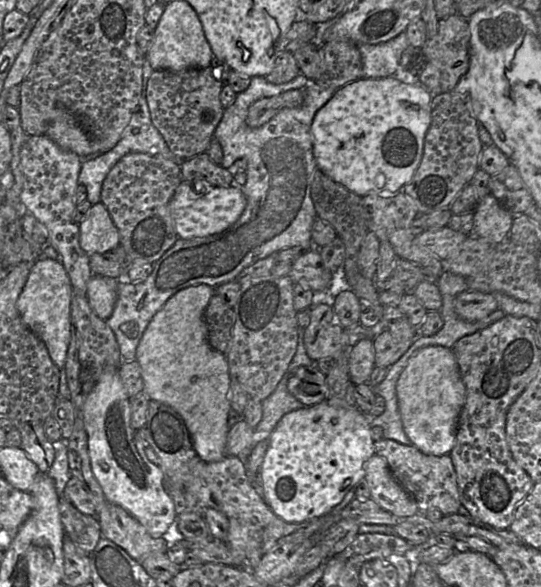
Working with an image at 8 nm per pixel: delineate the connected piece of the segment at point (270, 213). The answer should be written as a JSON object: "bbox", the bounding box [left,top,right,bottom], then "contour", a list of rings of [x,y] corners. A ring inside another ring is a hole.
{"bbox":[106,74,336,362],"contour":[[[299,74],[292,81],[284,84],[272,84],[263,76],[251,78],[249,87],[237,94],[232,105],[224,110],[223,117],[218,124],[214,138],[218,140],[223,150],[221,167],[228,169],[238,159],[247,160],[247,182],[240,188],[246,197],[246,207],[239,219],[225,231],[207,237],[180,239],[153,264],[151,275],[140,283],[131,283],[126,279],[119,279],[117,300],[111,316],[106,320],[112,329],[119,345],[123,362],[136,360],[136,350],[141,337],[153,316],[178,291],[200,284],[217,287],[223,283],[233,281],[239,273],[256,261],[277,254],[287,248],[299,247],[303,251],[316,248],[313,245],[311,231],[317,217],[311,198],[311,186],[317,163],[313,154],[313,139],[311,125],[316,113],[333,97],[336,90],[329,86],[316,83],[315,80]],[[293,89],[304,89],[305,96],[301,106],[284,108],[268,123],[258,128],[250,128],[246,123],[249,107],[257,100],[278,96]]]}

